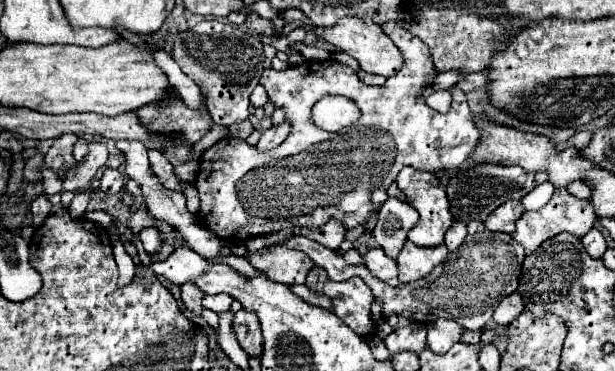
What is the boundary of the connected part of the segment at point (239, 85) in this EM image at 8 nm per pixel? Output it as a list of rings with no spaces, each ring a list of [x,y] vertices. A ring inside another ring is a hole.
[[[203,20],[193,28],[173,34],[171,56],[209,98],[209,112],[215,124],[231,126],[249,118],[249,96],[259,84],[265,60],[263,44],[257,36],[231,24]]]

